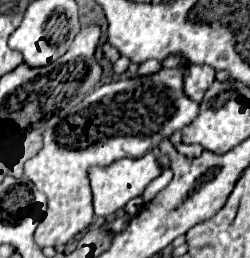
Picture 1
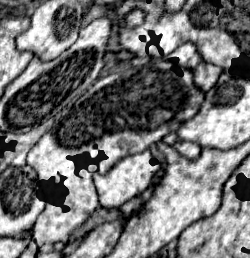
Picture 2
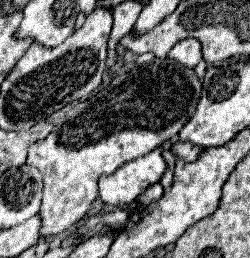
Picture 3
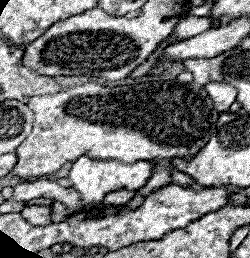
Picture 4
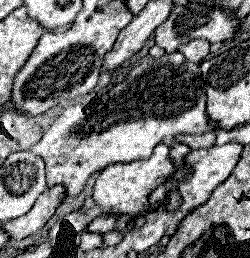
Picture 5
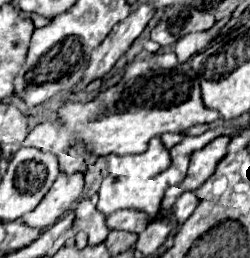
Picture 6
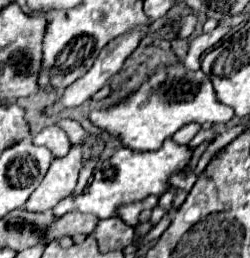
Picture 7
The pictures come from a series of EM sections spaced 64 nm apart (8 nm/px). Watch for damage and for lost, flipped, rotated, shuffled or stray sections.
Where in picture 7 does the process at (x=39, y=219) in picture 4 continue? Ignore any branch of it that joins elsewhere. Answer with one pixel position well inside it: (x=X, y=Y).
(x=20, y=230)

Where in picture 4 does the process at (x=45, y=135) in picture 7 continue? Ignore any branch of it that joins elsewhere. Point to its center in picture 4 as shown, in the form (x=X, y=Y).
(x=171, y=120)

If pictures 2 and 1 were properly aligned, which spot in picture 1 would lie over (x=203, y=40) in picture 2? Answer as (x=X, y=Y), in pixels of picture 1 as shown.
(x=199, y=40)

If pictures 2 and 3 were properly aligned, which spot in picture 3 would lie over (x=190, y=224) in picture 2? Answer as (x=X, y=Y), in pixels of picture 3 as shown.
(x=191, y=226)

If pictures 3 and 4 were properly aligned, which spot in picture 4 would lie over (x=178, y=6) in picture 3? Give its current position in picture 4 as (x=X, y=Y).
(x=232, y=49)

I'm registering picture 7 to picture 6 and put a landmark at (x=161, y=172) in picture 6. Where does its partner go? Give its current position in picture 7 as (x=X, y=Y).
(x=170, y=175)

